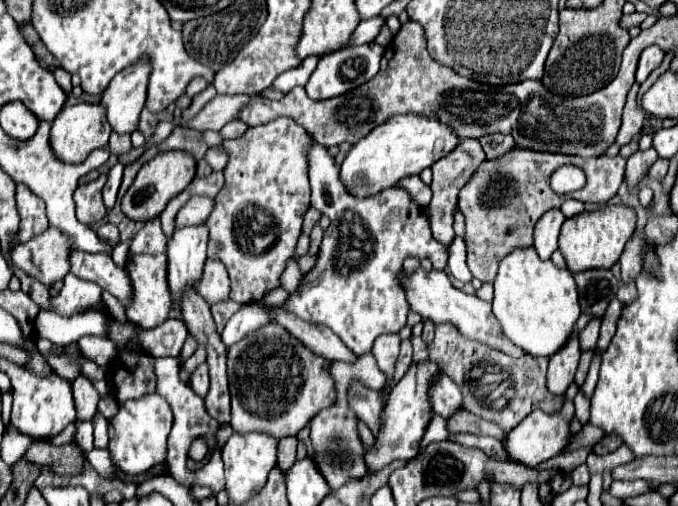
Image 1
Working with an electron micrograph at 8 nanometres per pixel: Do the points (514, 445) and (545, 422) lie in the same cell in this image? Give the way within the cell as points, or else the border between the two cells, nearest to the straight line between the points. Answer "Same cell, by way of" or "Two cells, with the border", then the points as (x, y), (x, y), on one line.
Same cell, by way of (524, 443)

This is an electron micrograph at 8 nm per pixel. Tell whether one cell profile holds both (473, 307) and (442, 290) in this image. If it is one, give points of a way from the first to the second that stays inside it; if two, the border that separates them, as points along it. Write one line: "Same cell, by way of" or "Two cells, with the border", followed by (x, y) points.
Same cell, by way of (458, 297)

